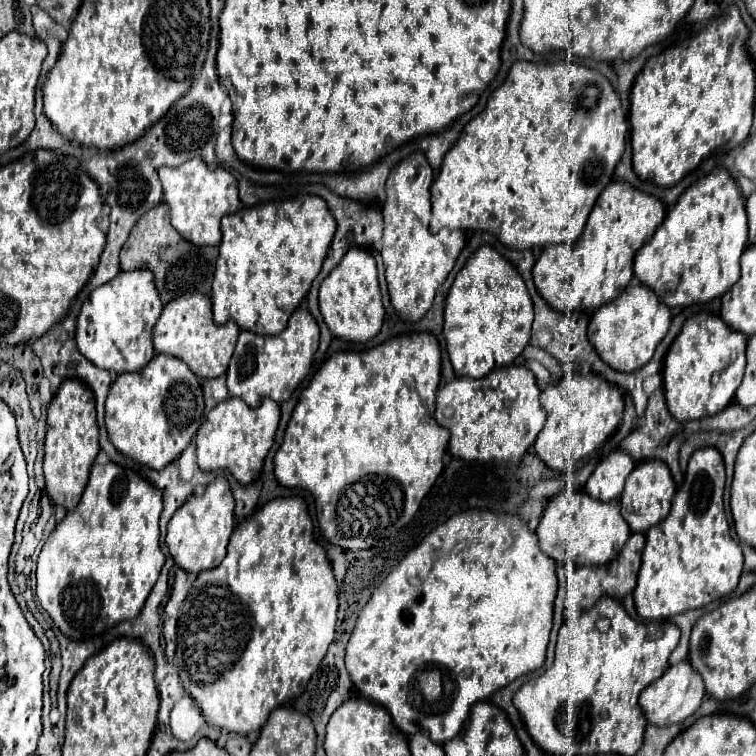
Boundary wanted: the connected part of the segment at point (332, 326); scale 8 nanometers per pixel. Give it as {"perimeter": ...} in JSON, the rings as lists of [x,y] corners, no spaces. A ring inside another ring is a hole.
{"perimeter":[[[353,247],[345,253],[341,263],[321,283],[319,309],[329,331],[339,339],[365,343],[381,331],[385,309],[377,283],[377,265],[371,253],[361,247]]]}

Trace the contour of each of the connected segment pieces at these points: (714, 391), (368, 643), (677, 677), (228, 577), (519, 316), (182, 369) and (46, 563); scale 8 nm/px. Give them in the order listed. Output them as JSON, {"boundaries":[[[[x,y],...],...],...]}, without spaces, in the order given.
{"boundaries":[[[[709,313],[693,315],[675,337],[663,367],[665,403],[673,419],[695,421],[713,417],[731,403],[745,373],[747,337],[729,329],[719,317]]],[[[457,513],[433,529],[373,591],[347,643],[347,671],[361,697],[381,703],[401,733],[429,733],[441,745],[461,731],[477,701],[545,663],[555,593],[555,561],[539,549],[537,535],[517,515]]],[[[681,661],[677,665],[671,665],[663,673],[661,679],[657,679],[653,685],[649,685],[641,691],[639,705],[643,709],[647,723],[653,723],[657,727],[665,727],[665,725],[681,723],[687,717],[691,717],[699,709],[703,695],[705,695],[705,685],[701,681],[701,675],[695,673],[687,661]]],[[[277,497],[269,503],[265,503],[253,517],[239,523],[233,531],[233,535],[231,535],[231,541],[229,541],[229,547],[227,547],[227,557],[221,561],[221,565],[217,569],[203,571],[203,573],[197,575],[187,599],[183,601],[181,617],[179,617],[179,623],[177,623],[175,661],[177,661],[179,677],[181,677],[181,683],[187,689],[187,693],[201,707],[201,713],[203,713],[205,721],[213,727],[227,729],[229,733],[259,731],[265,725],[269,713],[275,707],[283,705],[289,699],[299,697],[305,691],[305,685],[309,683],[311,675],[321,665],[329,643],[333,641],[335,621],[337,621],[337,607],[339,607],[339,601],[337,601],[337,583],[335,583],[335,577],[333,577],[333,569],[331,569],[331,563],[325,555],[325,549],[321,545],[317,545],[315,539],[313,539],[313,523],[311,523],[311,517],[307,513],[307,505],[301,497]]],[[[493,247],[477,249],[459,271],[445,301],[443,335],[455,375],[473,379],[513,363],[531,339],[533,303],[517,269]]],[[[157,353],[143,369],[121,373],[109,389],[105,425],[109,441],[133,461],[163,469],[175,461],[203,423],[203,391],[193,371],[177,357]]],[[[105,463],[93,465],[87,489],[75,511],[49,535],[37,563],[37,597],[41,607],[49,613],[59,631],[75,641],[89,641],[113,625],[137,617],[145,597],[151,593],[165,555],[159,547],[159,515],[163,511],[161,491],[149,481],[141,479],[135,471]]]]}

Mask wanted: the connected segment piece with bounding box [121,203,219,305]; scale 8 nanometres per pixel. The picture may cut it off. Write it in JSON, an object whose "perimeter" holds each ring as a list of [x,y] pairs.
{"perimeter":[[[159,203],[151,211],[147,211],[141,221],[131,229],[129,239],[121,249],[121,269],[149,269],[155,275],[155,285],[161,301],[167,305],[169,301],[185,295],[185,293],[211,293],[215,261],[219,255],[219,247],[197,247],[185,241],[169,223],[169,207],[167,203]]]}

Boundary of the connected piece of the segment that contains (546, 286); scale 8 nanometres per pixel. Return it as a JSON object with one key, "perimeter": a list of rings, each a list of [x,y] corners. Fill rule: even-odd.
{"perimeter":[[[611,181],[581,237],[573,245],[547,245],[533,267],[533,281],[549,307],[559,313],[593,311],[621,295],[633,277],[633,257],[637,249],[653,237],[657,225],[665,219],[665,205],[625,181]]]}

